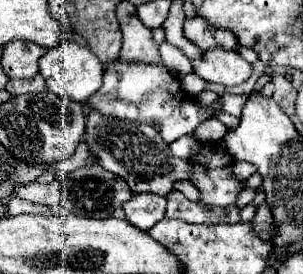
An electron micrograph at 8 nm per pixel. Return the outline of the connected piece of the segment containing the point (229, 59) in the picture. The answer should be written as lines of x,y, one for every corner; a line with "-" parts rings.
215,48
193,62
193,72
207,82
215,82
229,88
247,82
253,74
253,68
241,58
241,54

